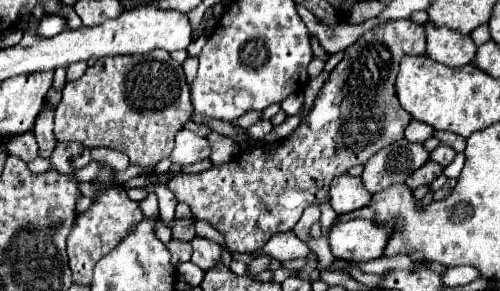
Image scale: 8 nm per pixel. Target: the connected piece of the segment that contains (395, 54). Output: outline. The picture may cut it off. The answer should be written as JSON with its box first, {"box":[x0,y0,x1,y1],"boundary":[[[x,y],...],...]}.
{"box":[168,19,426,253],"boundary":[[[410,19],[386,21],[370,29],[344,51],[342,61],[336,65],[336,69],[322,85],[312,111],[296,127],[292,137],[280,143],[262,145],[248,153],[240,153],[230,163],[216,165],[198,175],[176,173],[168,181],[170,191],[176,195],[178,201],[190,205],[194,219],[206,219],[214,229],[218,229],[224,235],[230,251],[238,253],[258,251],[260,247],[266,245],[270,235],[292,229],[308,205],[322,203],[328,197],[328,185],[332,183],[334,177],[344,175],[354,165],[364,165],[380,149],[404,137],[404,129],[412,121],[412,115],[404,111],[402,105],[398,103],[394,81],[398,75],[400,59],[406,55],[406,51],[420,51],[422,55],[426,55],[424,49],[426,49],[424,27]]]}

